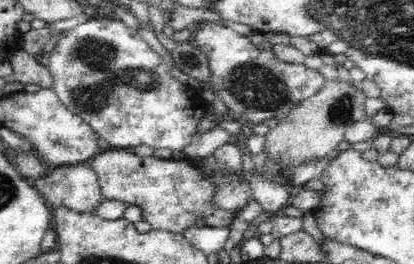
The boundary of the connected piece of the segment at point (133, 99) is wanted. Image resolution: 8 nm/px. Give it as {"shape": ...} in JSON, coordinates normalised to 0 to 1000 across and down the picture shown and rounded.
{"shape":[[[222,68],[203,91],[179,98],[174,114],[155,114],[130,174],[130,197],[116,220],[121,273],[121,333],[140,356],[140,371],[188,432],[208,470],[227,485],[242,530],[256,530],[280,568],[324,568],[329,553],[357,553],[367,568],[411,568],[444,576],[449,553],[469,530],[483,485],[483,447],[493,417],[507,402],[507,371],[488,348],[473,348],[464,326],[444,326],[420,288],[411,288],[411,258],[396,220],[377,205],[329,114],[314,114],[295,83]]]}

